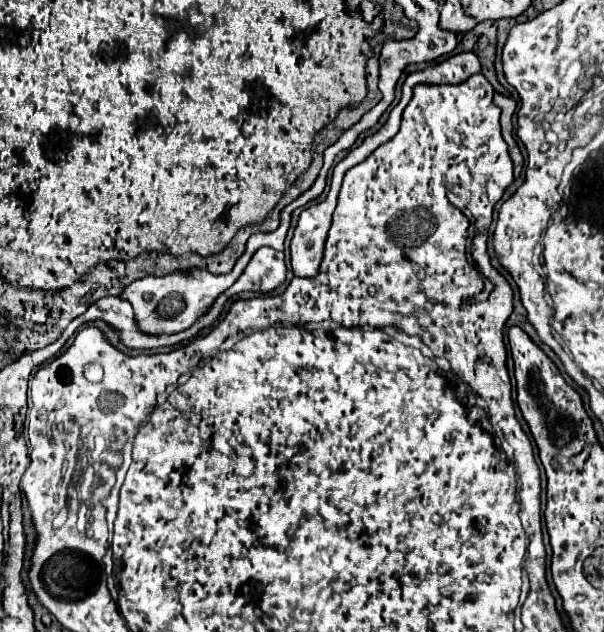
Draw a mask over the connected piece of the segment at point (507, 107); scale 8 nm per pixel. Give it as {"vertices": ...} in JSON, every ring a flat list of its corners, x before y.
{"vertices":[[496,94,494,102,502,108,502,118,500,118,502,136,504,136,506,144,508,144,508,152,510,152,510,156,514,160,514,172,516,172,516,176,520,176,522,166,524,166,524,158,522,158,522,152,520,152,518,142,514,138,514,130,512,130,512,114,516,110,516,100,510,98,510,96,504,96,504,94]]}

